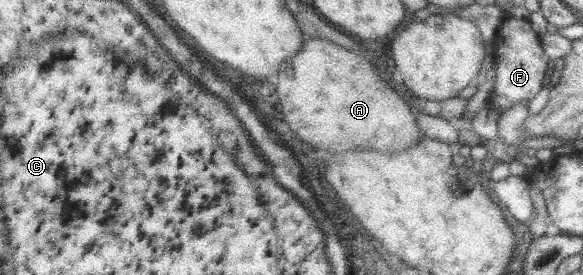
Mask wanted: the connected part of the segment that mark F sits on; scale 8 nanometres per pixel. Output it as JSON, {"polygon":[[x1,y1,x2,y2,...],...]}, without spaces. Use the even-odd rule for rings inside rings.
{"polygon":[[506,17,497,31,494,44,502,54,498,61,495,84,490,96,490,104,499,112,505,112,517,102,529,102,543,88,548,56,543,50,538,35,532,24,526,19,511,19]]}

